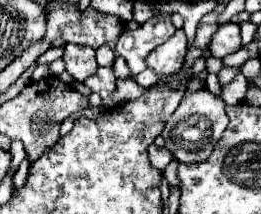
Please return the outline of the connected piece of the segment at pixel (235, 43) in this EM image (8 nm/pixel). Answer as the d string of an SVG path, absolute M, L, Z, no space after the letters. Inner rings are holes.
M224 23L220 29L214 33L212 43L210 43L210 53L214 57L224 57L234 51L242 49L242 39L240 39L240 27L236 23Z

